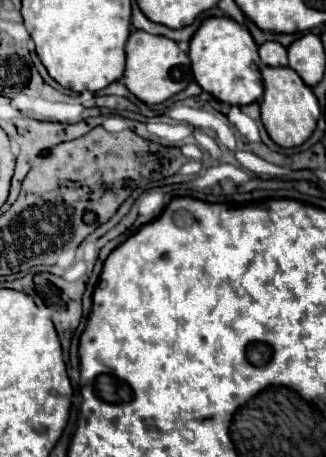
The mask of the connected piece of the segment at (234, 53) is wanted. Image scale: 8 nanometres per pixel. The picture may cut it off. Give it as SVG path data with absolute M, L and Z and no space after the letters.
M213 16L203 20L199 30L191 38L189 48L191 70L197 84L213 94L217 100L225 104L245 106L257 102L263 94L263 80L259 72L259 54L257 44L249 30L237 24L233 18L227 16Z

